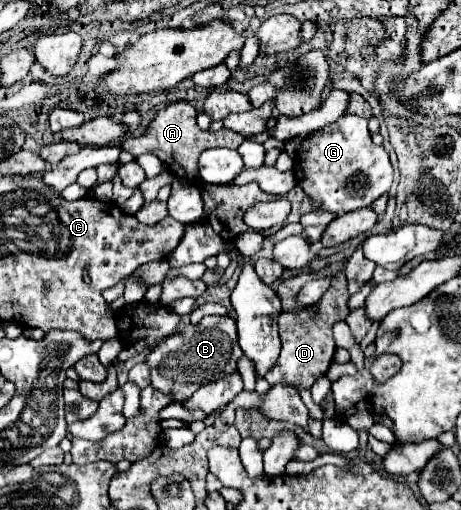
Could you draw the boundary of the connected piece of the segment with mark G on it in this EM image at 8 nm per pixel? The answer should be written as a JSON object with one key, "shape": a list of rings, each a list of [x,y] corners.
{"shape":[[[353,114],[341,116],[333,126],[307,136],[301,154],[295,158],[293,172],[305,194],[311,200],[321,202],[321,210],[333,214],[345,214],[371,206],[381,194],[389,190],[393,182],[389,154],[383,146],[373,144],[367,130],[367,120]]]}

